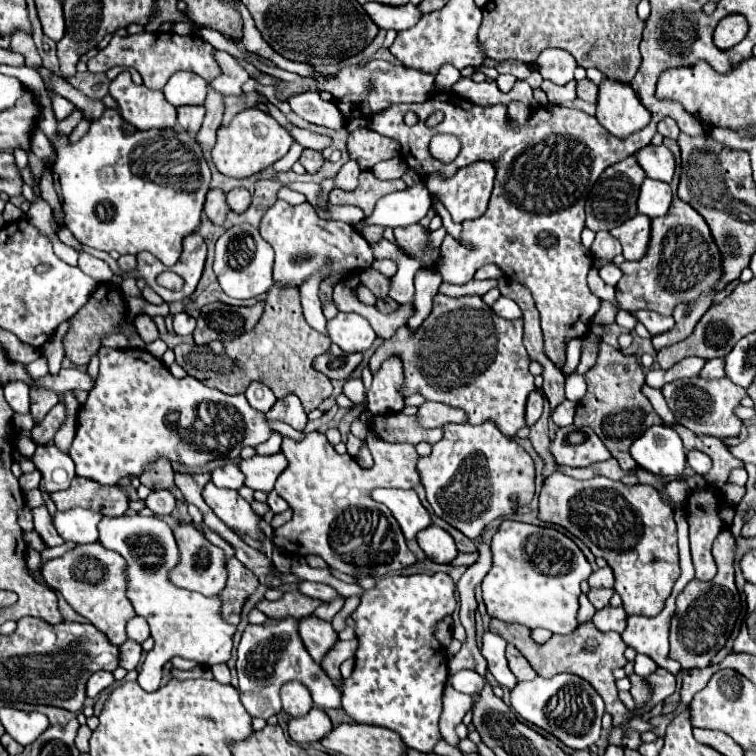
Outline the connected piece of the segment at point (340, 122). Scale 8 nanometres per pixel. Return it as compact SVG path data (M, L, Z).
M301 93L289 99L289 107L307 123L329 127L329 129L341 129L345 125L343 115L339 113L337 105L333 101L323 101L319 93Z

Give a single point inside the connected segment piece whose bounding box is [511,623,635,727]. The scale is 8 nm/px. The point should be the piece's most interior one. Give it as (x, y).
(562, 653)

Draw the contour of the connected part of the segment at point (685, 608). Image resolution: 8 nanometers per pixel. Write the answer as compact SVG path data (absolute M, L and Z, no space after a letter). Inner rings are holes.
M725 529L713 543L717 575L711 581L693 579L677 597L677 611L671 619L669 643L671 643L671 657L677 659L681 663L681 669L685 671L709 665L715 653L725 645L741 613L741 597L733 581L733 551L735 551L735 539L731 531Z

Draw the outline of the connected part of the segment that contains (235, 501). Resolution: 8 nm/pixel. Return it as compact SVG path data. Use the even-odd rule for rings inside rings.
M211 481L203 489L205 503L213 509L213 513L229 525L233 531L247 533L255 539L261 539L263 533L259 531L259 515L251 511L251 505L233 489L219 489Z

